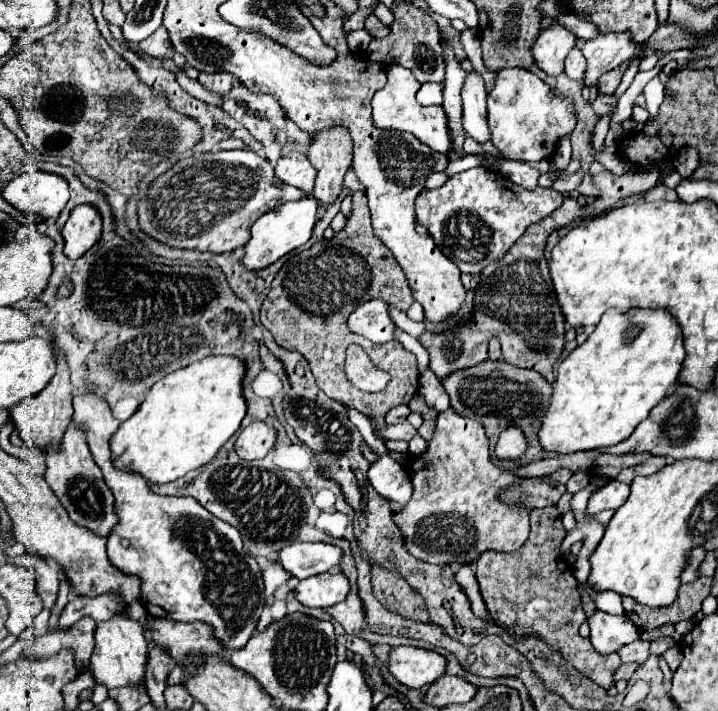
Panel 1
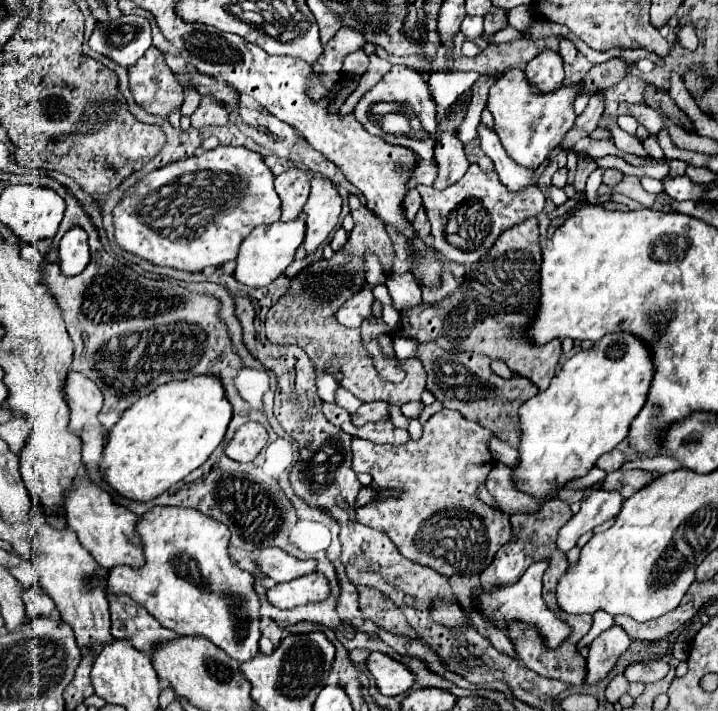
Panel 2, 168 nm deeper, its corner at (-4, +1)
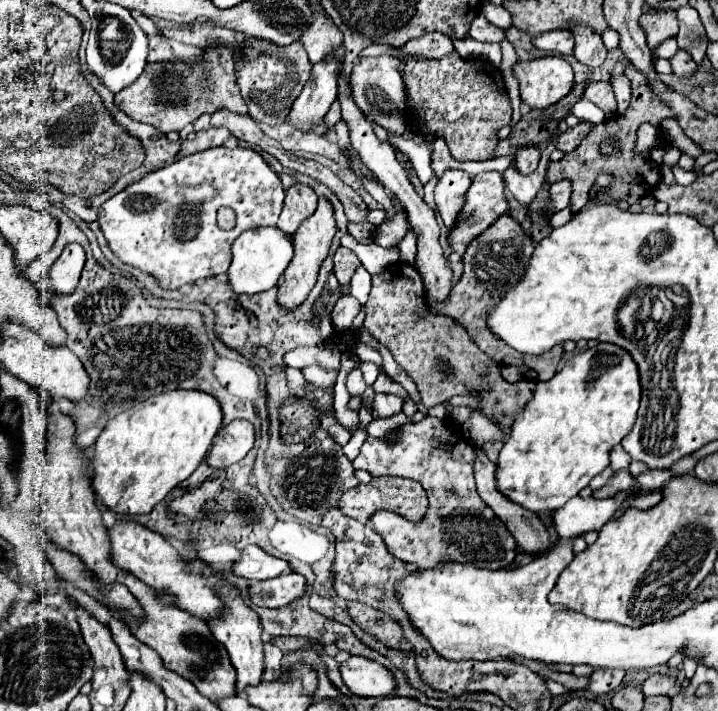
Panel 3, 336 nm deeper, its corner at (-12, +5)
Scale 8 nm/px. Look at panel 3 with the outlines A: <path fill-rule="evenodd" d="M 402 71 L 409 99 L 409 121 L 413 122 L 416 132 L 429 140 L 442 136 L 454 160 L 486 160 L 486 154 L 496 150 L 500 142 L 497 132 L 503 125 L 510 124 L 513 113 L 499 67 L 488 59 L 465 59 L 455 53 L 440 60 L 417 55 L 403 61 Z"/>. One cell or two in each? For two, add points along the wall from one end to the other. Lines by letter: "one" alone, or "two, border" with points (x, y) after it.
A: one

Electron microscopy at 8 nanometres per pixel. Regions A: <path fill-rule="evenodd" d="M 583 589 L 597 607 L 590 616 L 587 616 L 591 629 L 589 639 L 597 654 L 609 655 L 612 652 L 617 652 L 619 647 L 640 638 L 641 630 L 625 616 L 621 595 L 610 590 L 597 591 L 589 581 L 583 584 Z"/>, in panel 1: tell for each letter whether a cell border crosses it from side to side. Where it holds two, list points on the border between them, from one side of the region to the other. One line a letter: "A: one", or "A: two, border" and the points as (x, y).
A: two, border (597, 609), (600, 608), (614, 615), (624, 616)

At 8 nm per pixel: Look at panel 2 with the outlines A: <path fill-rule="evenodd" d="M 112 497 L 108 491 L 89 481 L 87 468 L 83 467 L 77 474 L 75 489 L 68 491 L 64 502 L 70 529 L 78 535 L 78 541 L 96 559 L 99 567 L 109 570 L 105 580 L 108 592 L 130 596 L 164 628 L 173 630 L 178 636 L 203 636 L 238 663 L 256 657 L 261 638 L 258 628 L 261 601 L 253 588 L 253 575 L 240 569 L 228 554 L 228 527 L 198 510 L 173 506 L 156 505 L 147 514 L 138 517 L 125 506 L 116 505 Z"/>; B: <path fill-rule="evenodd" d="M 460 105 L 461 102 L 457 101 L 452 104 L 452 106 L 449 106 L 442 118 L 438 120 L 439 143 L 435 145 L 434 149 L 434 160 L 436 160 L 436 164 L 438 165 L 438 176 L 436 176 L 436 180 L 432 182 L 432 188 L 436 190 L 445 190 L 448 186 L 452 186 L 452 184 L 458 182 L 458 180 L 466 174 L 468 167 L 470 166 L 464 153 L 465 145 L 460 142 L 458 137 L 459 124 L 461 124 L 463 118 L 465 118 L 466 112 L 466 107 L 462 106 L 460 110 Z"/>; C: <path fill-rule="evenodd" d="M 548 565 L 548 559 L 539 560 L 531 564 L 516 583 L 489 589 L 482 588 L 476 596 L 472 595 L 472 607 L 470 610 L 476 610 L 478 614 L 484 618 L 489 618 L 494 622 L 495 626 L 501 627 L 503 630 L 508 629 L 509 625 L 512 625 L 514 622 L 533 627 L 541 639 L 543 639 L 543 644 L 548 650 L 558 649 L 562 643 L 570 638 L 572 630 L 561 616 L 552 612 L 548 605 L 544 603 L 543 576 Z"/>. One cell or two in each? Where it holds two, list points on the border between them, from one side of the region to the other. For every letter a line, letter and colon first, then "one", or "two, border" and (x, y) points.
A: two, border (139, 517), (135, 530), (142, 543), (144, 563), (140, 567), (116, 565), (109, 571)
B: one
C: one

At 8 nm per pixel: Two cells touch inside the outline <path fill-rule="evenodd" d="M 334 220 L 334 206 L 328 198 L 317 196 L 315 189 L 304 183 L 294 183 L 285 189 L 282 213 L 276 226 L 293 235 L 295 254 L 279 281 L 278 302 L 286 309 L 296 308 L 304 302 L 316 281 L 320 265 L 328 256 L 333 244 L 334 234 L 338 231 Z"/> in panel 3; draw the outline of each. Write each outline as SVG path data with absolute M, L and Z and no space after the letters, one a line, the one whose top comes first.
M294 183L290 188L285 189L282 213L276 226L286 234L294 235L301 222L316 210L318 198L315 189L311 186Z
M318 198L316 210L301 222L296 233L293 235L295 243L295 254L290 264L283 272L283 277L279 281L278 302L286 309L296 308L304 302L316 281L320 265L328 256L331 245L333 244L334 234L338 231L334 220L334 206L328 198Z

